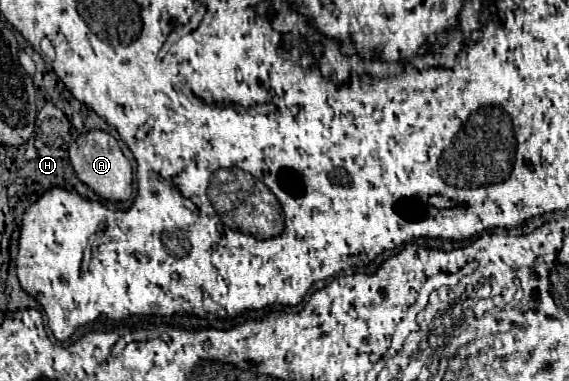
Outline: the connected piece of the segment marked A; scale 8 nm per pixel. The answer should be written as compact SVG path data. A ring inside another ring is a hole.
M89 130L81 134L71 146L69 146L69 158L71 164L87 186L91 186L101 198L105 200L127 200L131 196L131 182L133 182L133 168L131 162L125 158L119 142L113 134L105 130Z

